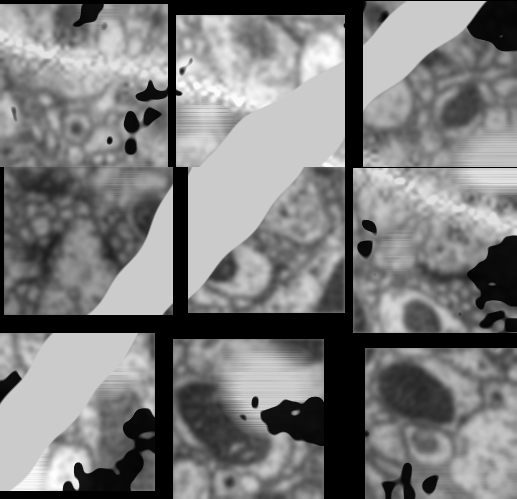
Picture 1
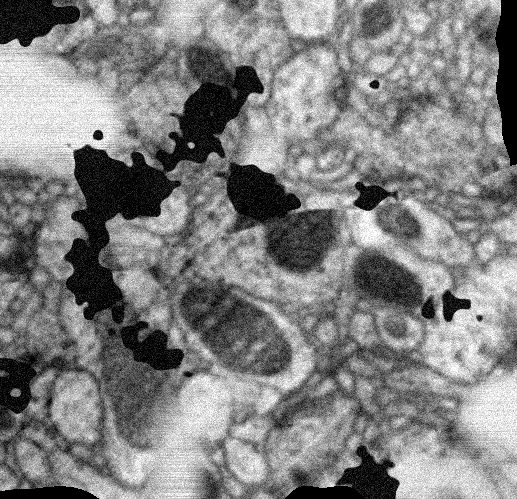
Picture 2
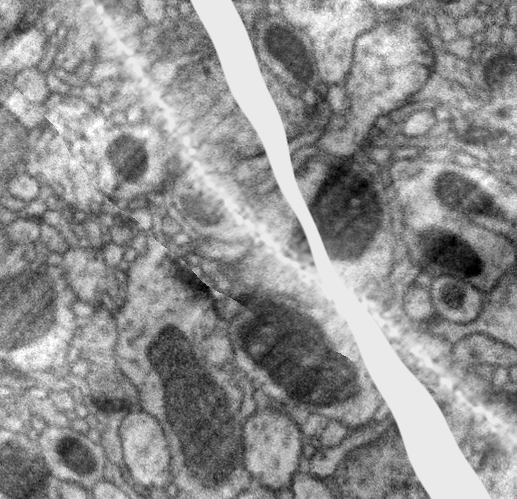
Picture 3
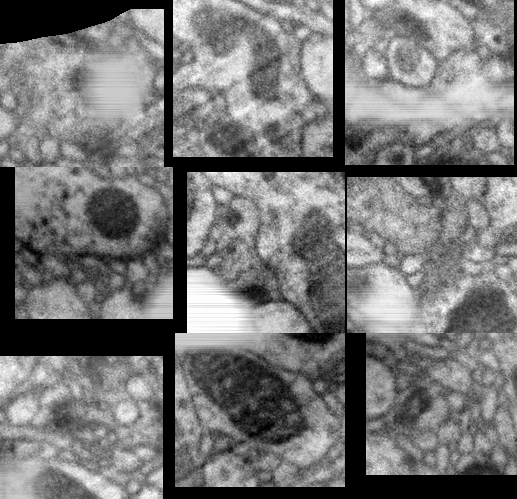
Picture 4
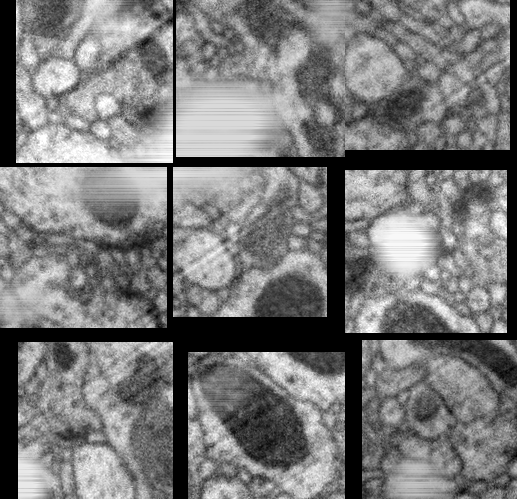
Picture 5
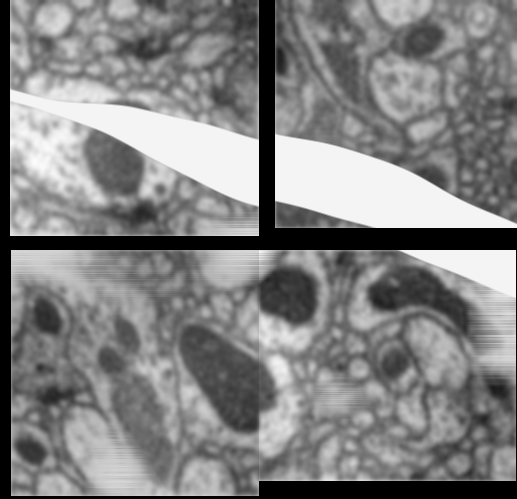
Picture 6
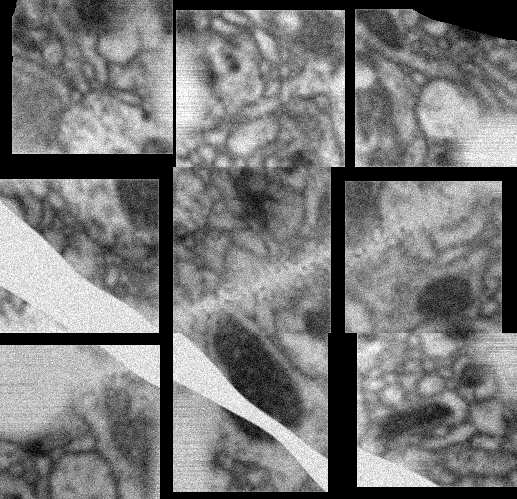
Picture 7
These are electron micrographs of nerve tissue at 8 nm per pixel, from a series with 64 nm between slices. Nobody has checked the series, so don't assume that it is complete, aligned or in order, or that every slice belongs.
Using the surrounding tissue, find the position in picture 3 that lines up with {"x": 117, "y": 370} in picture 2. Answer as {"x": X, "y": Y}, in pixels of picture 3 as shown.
{"x": 179, "y": 411}

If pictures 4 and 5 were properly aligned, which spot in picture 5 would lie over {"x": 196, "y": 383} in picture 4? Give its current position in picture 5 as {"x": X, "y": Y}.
{"x": 205, "y": 399}

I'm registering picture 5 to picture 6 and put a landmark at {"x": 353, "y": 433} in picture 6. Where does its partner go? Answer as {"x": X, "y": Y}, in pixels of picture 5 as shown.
{"x": 384, "y": 475}

